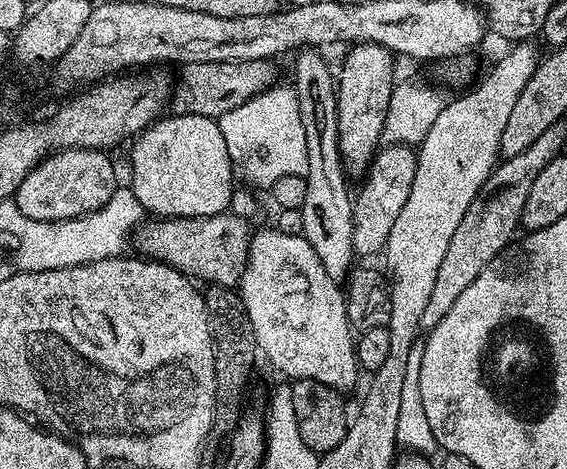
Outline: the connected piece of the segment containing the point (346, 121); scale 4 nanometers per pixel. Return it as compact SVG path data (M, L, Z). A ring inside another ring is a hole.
M355 42L349 47L342 71L336 74L338 91L338 152L351 175L365 175L382 140L389 101L396 83L395 55L375 42Z

